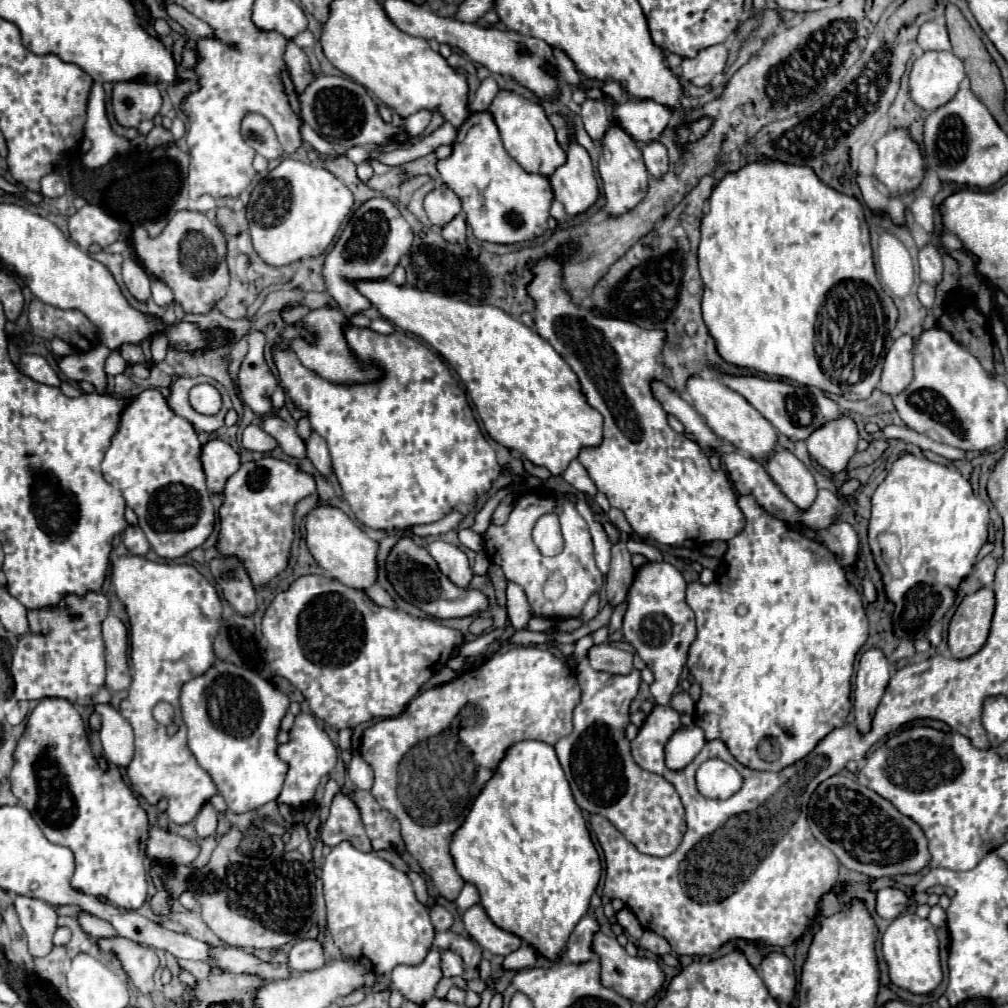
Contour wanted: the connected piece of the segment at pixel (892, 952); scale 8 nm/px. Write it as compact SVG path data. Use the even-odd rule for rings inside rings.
M901 914L883 934L883 956L889 964L891 982L913 994L931 994L943 980L939 962L939 940L929 920L915 914Z

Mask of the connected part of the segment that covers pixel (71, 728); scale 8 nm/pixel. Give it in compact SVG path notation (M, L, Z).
M41 698L39 704L35 706L35 710L31 712L31 716L27 718L27 724L25 724L25 732L21 734L19 738L19 744L17 744L17 750L15 750L15 766L11 770L11 776L9 776L9 782L11 782L11 790L13 794L19 798L19 802L31 812L33 820L39 824L41 832L45 834L45 838L53 844L61 844L61 846L67 846L73 854L75 854L75 874L71 878L71 886L83 894L91 894L91 896L97 896L97 898L105 898L107 902L111 902L115 908L119 910L137 910L145 904L147 900L147 880L145 880L145 868L143 868L143 862L145 862L145 844L147 844L147 832L149 832L149 820L147 820L147 814L145 810L139 806L139 800L135 798L135 794L131 792L131 788L123 782L121 774L119 774L119 768L109 764L109 770L103 772L97 764L97 760L93 758L91 754L91 748L89 748L89 742L87 742L87 732L85 732L85 724L83 724L83 718L81 714L75 710L75 706L69 702L69 700L61 700L61 698Z

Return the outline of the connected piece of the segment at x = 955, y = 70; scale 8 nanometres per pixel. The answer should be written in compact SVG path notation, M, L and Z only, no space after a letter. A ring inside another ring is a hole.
M925 52L909 72L909 96L919 108L933 112L957 94L963 78L963 62L953 52Z

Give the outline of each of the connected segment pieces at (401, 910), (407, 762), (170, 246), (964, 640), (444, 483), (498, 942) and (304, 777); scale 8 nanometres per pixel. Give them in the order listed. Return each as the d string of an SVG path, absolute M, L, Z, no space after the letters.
M349 842L337 844L323 862L323 896L327 904L327 926L333 936L335 946L347 960L369 960L377 976L389 974L399 964L415 966L425 960L427 952L433 948L433 924L429 920L427 908L415 898L411 880L405 872L393 868L387 860L379 858L375 852L361 852Z
M513 646L505 652L495 652L491 654L489 658L483 660L481 666L475 666L463 674L459 674L457 678L453 678L451 682L447 684L441 684L441 686L435 686L431 690L425 690L421 692L417 698L413 698L407 708L403 710L403 714L395 716L395 718L387 718L387 720L379 720L377 724L365 728L363 732L363 738L361 738L361 758L373 768L373 774L375 774L375 780L373 780L373 788L371 788L371 794L375 796L375 800L387 808L401 824L401 836L403 836L403 842L405 842L405 848L407 852L419 862L419 866L423 868L423 872L433 880L435 888L439 890L439 894L447 900L455 900L463 888L463 878L457 874L457 868L455 868L455 862L453 862L453 856L449 852L449 842L453 838L453 832L463 824L463 820L467 818L469 810L471 810L471 804L473 800L477 798L477 794L481 792L481 788L485 786L485 782L493 776L499 760L505 756L505 750L513 744L513 742L519 742L519 740L541 740L541 742L547 742L547 744L557 744L559 738L567 736L571 730L573 730L573 708L579 704L579 698L581 698L581 688L577 686L577 678L575 678L575 670L563 662L561 658L557 658L553 652L549 650L541 650L537 646Z
M191 210L177 212L169 220L169 224L161 230L161 236L149 236L145 228L135 228L133 246L143 268L149 270L149 274L153 274L155 278L163 280L173 290L175 302L181 304L187 314L205 314L227 294L229 270L225 262L225 256L227 256L225 238L223 238L223 232L203 212L191 212Z
M981 588L959 602L947 638L953 658L969 658L981 650L989 636L993 608L995 594L991 588Z
M349 326L345 328L345 338L357 358L373 362L385 370L381 382L359 386L327 382L307 370L287 348L275 352L275 364L291 400L307 412L311 428L325 438L343 498L357 520L373 530L407 528L437 522L459 502L475 504L477 496L483 496L491 488L491 482L499 476L501 468L495 460L495 450L485 440L471 406L467 404L465 390L453 380L449 368L431 348L401 330L383 336L369 328Z
M475 904L469 910L465 910L463 922L465 922L465 930L469 932L469 936L481 948L489 950L491 954L507 956L521 946L521 938L503 930L503 928L499 928L497 924L493 924L489 920L489 916L485 914L481 904Z
M303 712L295 718L295 724L289 732L289 742L281 744L277 748L277 752L279 752L279 758L289 764L289 772L287 772L287 778L285 778L285 784L283 784L283 790L277 798L277 802L279 804L285 802L291 808L301 808L301 806L311 804L319 780L335 768L335 762L337 762L335 744L325 734L325 730L315 722L315 718L311 714Z

